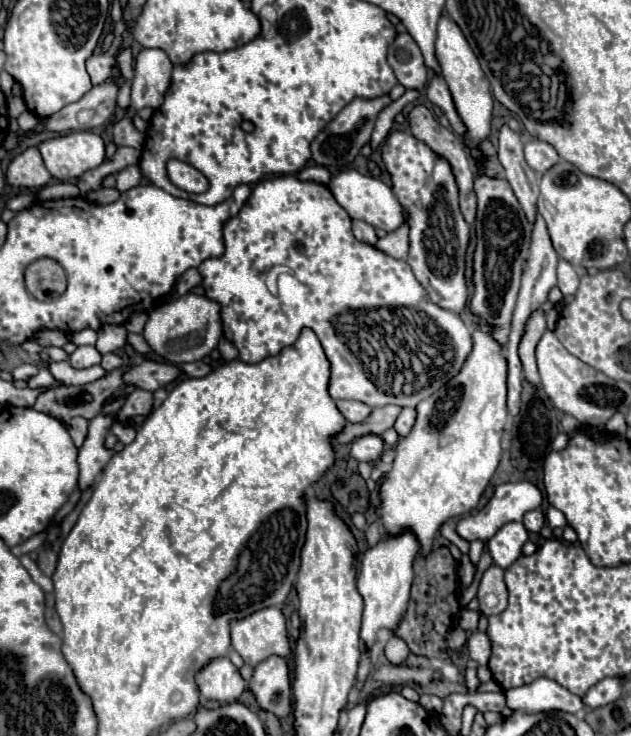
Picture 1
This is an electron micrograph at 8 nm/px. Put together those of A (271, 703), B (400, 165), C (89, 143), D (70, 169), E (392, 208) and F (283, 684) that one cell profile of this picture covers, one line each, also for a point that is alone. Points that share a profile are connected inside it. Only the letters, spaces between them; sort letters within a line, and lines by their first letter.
A F
B
C D
E

